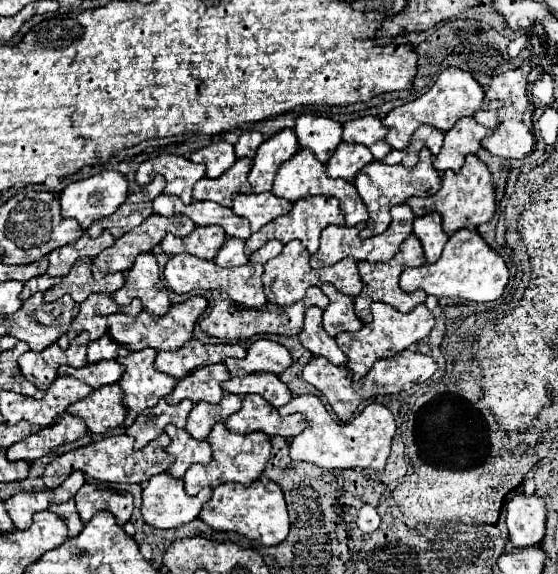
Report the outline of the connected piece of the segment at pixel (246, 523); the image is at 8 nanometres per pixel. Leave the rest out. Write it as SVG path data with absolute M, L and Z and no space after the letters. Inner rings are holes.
M257 479L249 487L223 483L213 489L211 501L201 509L199 517L215 531L235 531L249 539L257 539L263 545L279 545L289 533L289 515L285 509L285 499L277 483L263 483Z

